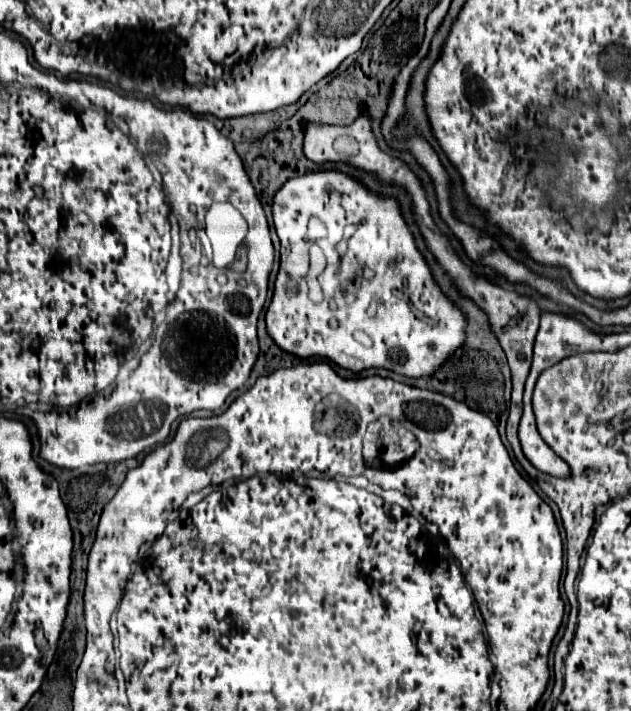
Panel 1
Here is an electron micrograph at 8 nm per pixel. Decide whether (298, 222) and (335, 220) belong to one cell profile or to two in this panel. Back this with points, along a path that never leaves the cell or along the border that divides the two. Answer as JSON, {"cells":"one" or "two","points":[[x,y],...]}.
{"cells":"one","points":[[306,209]]}

